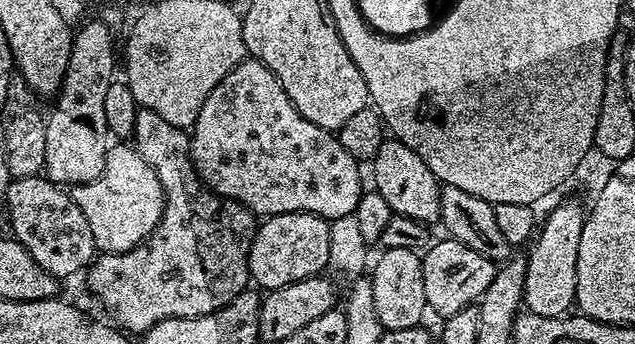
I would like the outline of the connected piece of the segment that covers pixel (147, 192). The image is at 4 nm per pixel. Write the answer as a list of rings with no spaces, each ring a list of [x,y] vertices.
[[[125,142],[110,147],[103,174],[90,184],[74,184],[71,195],[75,206],[83,210],[87,226],[91,226],[91,238],[98,253],[126,252],[142,244],[155,230],[165,209],[163,186],[159,174],[138,154],[136,147]]]

